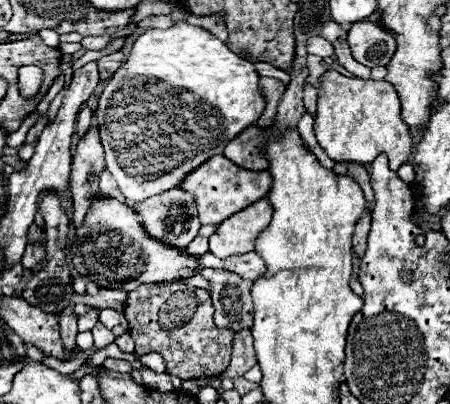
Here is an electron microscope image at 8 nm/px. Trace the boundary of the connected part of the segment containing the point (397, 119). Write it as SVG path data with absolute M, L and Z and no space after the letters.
M326 70L320 76L314 132L318 144L332 160L370 164L384 152L388 154L392 170L398 170L398 166L408 160L412 148L412 138L400 116L400 100L392 84L386 80L346 78L336 70Z

